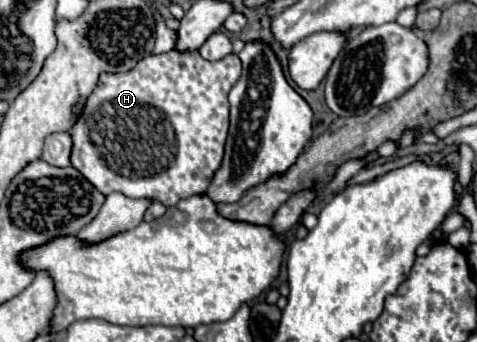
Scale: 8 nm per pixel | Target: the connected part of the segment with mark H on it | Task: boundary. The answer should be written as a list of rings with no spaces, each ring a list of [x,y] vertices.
[[[170,50],[164,54],[148,54],[146,58],[142,58],[132,70],[124,72],[124,74],[102,74],[100,82],[96,86],[96,90],[92,92],[92,98],[88,98],[88,102],[84,104],[84,110],[80,114],[80,118],[76,120],[76,126],[72,126],[72,130],[68,132],[72,136],[72,168],[80,170],[80,174],[84,174],[84,178],[88,178],[88,182],[92,182],[92,186],[96,186],[96,190],[100,190],[102,194],[110,194],[110,192],[122,192],[128,198],[150,198],[150,200],[158,200],[164,206],[176,206],[180,200],[194,196],[194,194],[204,194],[214,172],[218,170],[220,162],[222,162],[222,154],[224,154],[224,142],[226,142],[226,134],[228,134],[228,92],[230,88],[238,82],[240,78],[240,60],[236,54],[228,54],[222,60],[216,62],[208,62],[204,58],[200,58],[200,52],[182,52],[182,50]]]

